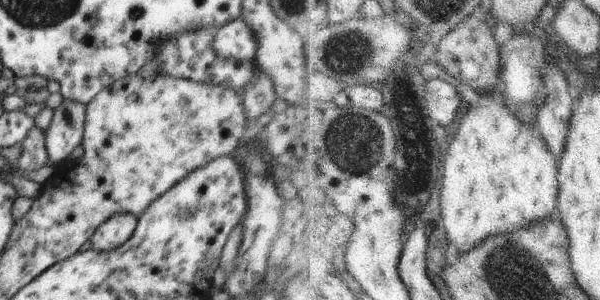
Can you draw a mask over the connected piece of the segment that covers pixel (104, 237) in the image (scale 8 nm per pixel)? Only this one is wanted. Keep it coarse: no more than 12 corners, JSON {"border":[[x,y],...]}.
{"border":[[117,214],[91,238],[95,252],[111,252],[133,235],[138,220]]}

